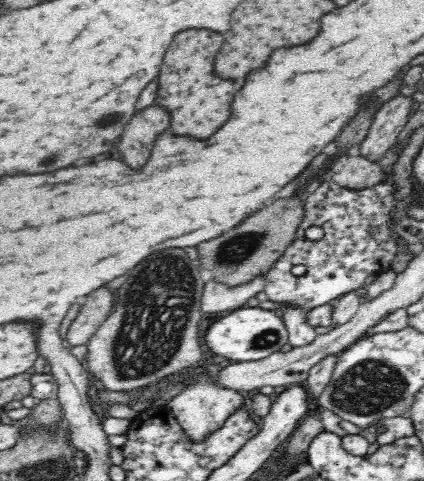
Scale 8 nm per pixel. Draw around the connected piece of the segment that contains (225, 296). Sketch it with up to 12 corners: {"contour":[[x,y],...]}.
{"contour":[[263,277],[228,289],[208,283],[202,311],[220,316],[264,291]]}

